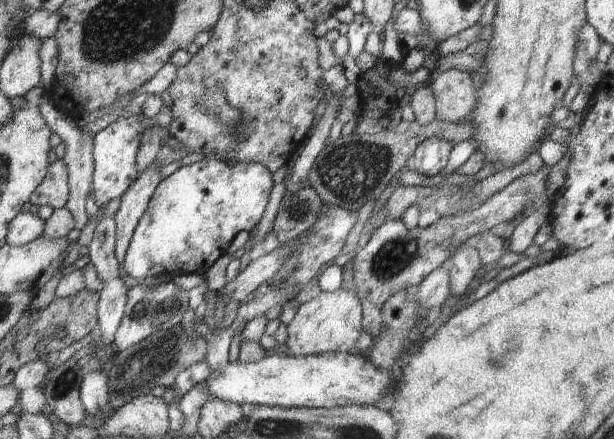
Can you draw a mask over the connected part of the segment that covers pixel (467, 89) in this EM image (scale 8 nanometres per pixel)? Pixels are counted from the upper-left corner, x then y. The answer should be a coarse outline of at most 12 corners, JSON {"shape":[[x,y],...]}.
{"shape":[[450,69],[427,84],[436,119],[467,120],[477,102],[469,73]]}

